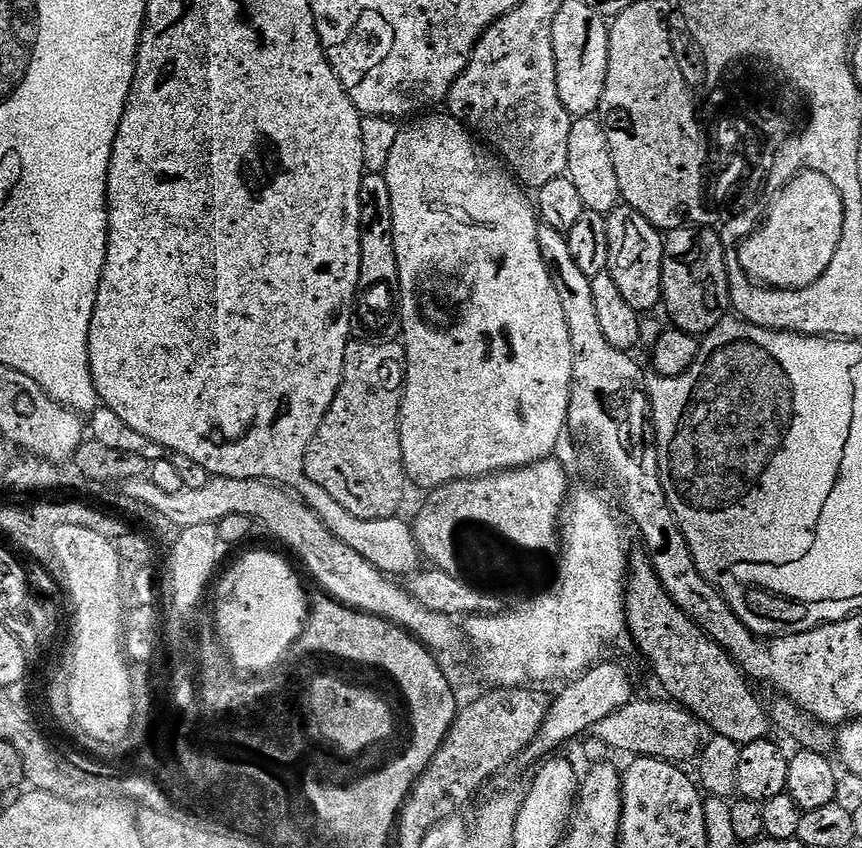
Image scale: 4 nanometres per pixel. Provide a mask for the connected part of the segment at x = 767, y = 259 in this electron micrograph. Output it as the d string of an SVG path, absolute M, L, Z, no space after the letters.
M808 170L800 174L781 192L778 200L771 205L766 223L743 245L743 267L753 277L760 279L761 285L781 290L809 288L826 275L833 262L834 254L840 253L846 235L844 221L845 200L842 194L828 184L828 175L823 170Z

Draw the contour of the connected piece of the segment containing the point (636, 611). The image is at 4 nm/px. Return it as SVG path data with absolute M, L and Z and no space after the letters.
M635 557L630 564L630 575L626 584L625 593L625 612L627 614L628 620L627 631L629 637L632 636L639 650L646 656L647 660L652 664L654 672L659 682L664 686L665 692L669 695L667 697L671 701L674 701L677 705L680 705L682 708L692 713L692 715L695 716L697 720L699 720L707 729L708 727L712 729L712 732L717 736L726 737L741 746L745 746L747 744L752 744L754 742L759 742L761 740L767 739L773 733L774 730L773 725L768 716L767 707L765 706L763 699L761 698L760 700L756 696L755 692L752 690L749 682L742 674L744 672L740 664L738 664L738 662L734 660L732 655L730 655L730 653L727 652L727 650L723 649L721 645L719 645L713 639L711 639L709 635L707 635L707 633L705 633L705 631L703 631L703 629L701 629L699 625L697 625L697 623L695 623L695 621L693 621L691 617L687 616L687 614L684 613L684 611L680 609L678 605L675 604L675 602L669 600L669 598L670 597L665 588L665 585L659 579L658 573L656 572L653 563L647 557L646 559L636 559Z

